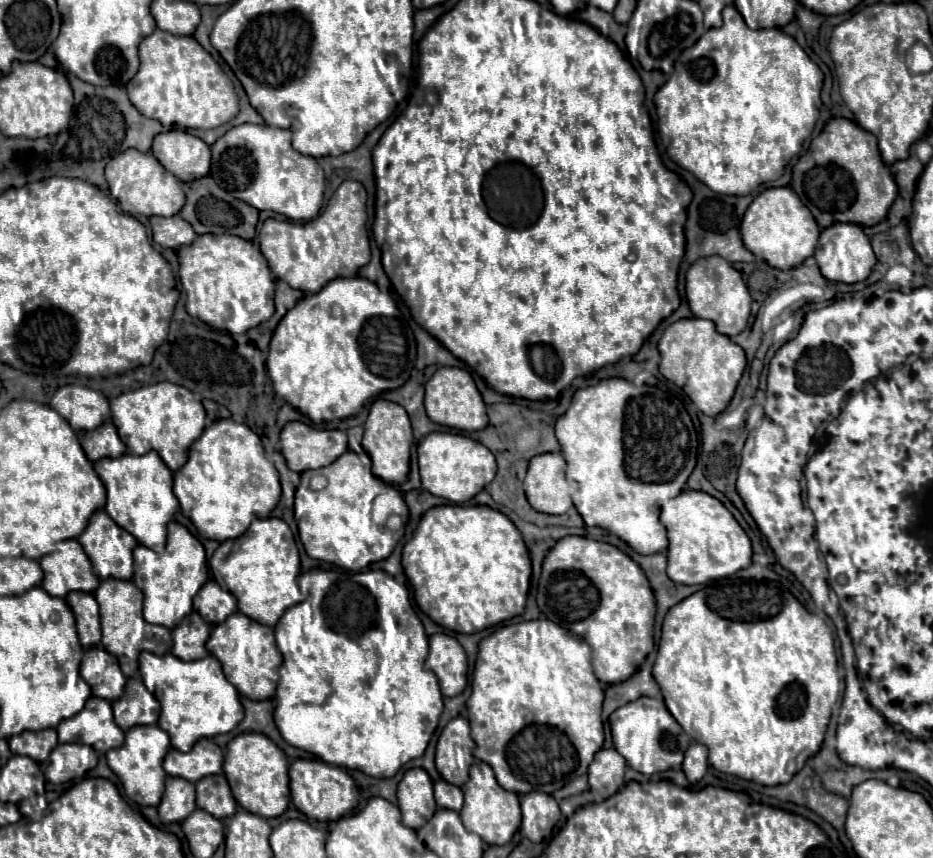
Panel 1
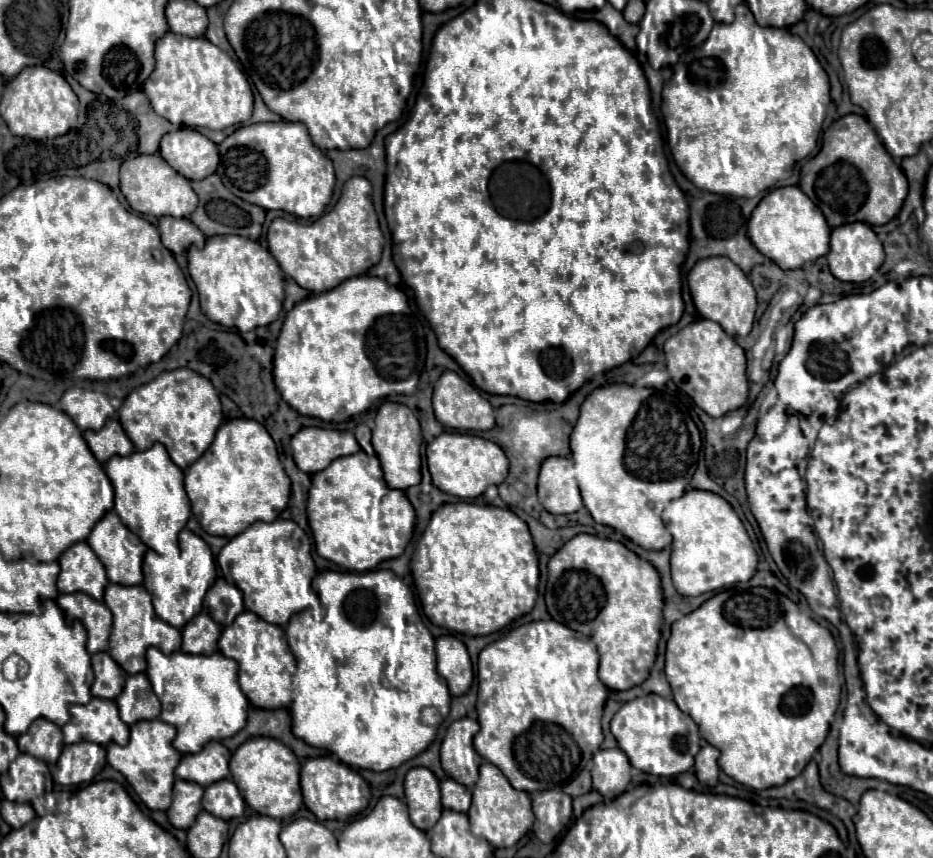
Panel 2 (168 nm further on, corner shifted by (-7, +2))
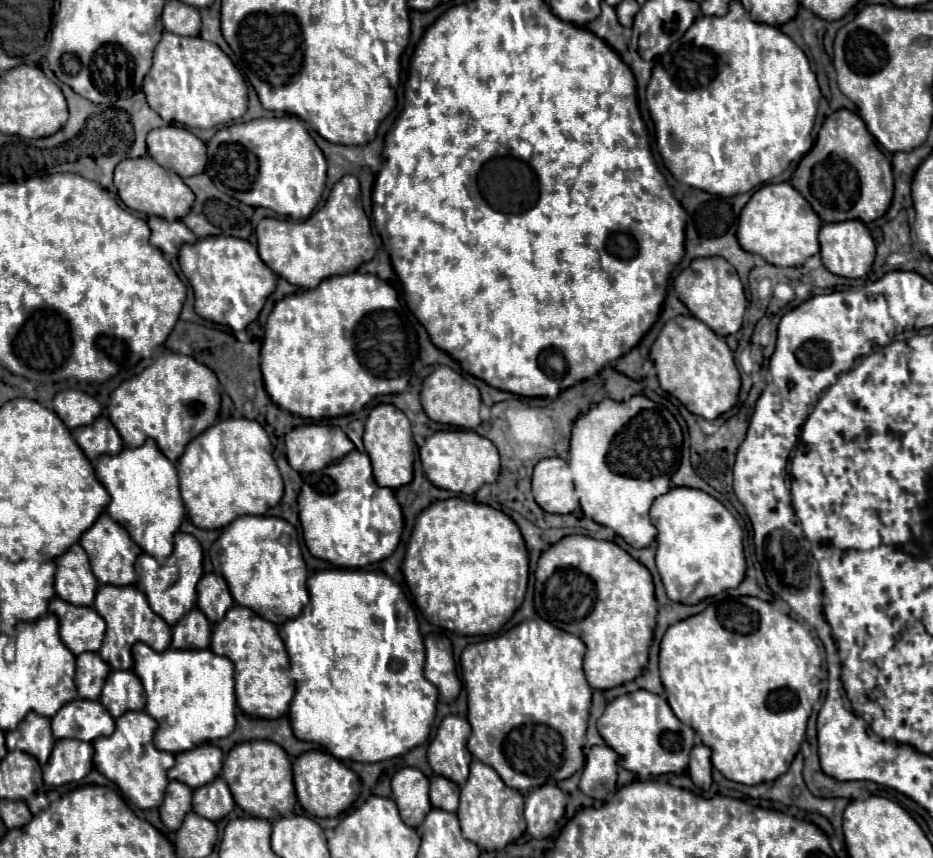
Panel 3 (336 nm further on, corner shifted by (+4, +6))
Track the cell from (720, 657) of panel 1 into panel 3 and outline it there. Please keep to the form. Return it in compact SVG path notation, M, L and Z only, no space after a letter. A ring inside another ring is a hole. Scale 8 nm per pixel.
M724 596L716 602L712 602L708 608L704 608L700 614L678 620L676 624L672 624L666 630L666 634L660 642L660 678L662 678L662 684L666 688L666 698L668 698L670 708L674 710L674 714L684 724L692 726L694 732L702 738L702 742L712 748L712 758L710 760L714 762L714 768L718 772L722 772L732 782L754 786L754 784L770 782L770 780L776 780L778 776L782 776L790 768L796 752L800 750L800 744L806 736L806 722L812 714L812 706L814 706L816 700L820 700L820 692L822 692L822 688L820 688L822 658L820 658L820 650L818 650L818 644L812 638L810 628L796 622L788 614L782 614L772 602L752 598L752 596L736 596L736 598Z

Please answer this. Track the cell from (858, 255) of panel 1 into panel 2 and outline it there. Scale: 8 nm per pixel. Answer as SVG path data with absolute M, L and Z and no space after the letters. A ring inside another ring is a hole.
M855 222L849 226L839 226L831 232L831 250L827 254L827 262L831 268L831 274L843 282L865 282L869 280L877 268L883 264L885 252L877 238L877 234L869 228L869 224Z

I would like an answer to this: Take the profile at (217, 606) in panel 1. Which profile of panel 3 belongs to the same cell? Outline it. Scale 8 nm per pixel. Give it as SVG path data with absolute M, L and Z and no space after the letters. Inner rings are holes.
M204 574L198 582L198 608L210 618L212 624L220 622L226 610L234 604L226 580L220 574Z

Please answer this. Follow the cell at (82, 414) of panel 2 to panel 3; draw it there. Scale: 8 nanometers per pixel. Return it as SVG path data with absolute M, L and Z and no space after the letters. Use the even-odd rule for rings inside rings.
M68 388L54 396L54 412L62 418L62 422L66 422L68 428L78 428L88 426L94 418L98 418L100 404L86 392Z

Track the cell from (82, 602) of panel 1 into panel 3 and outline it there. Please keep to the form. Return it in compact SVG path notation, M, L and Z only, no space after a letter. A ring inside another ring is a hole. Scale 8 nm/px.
M54 598L54 606L50 602L50 612L58 616L62 642L76 656L82 652L98 652L106 622L92 606L74 606L62 598Z

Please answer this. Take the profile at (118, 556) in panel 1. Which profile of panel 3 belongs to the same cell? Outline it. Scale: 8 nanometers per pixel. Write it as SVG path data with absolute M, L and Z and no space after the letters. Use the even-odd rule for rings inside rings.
M106 512L98 516L98 520L94 522L94 526L90 526L90 530L86 530L86 534L82 534L80 546L86 550L86 554L90 558L92 572L94 572L94 576L102 584L112 584L112 586L130 586L130 584L136 584L134 560L136 560L136 556L142 550L130 538L130 534L118 522L114 522Z

